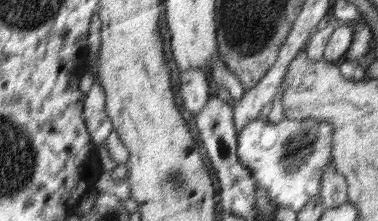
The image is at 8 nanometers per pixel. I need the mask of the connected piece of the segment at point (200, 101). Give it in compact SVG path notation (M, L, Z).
M186 70L180 73L181 97L184 109L193 115L199 113L212 96L209 93L209 83L207 75L202 70Z

